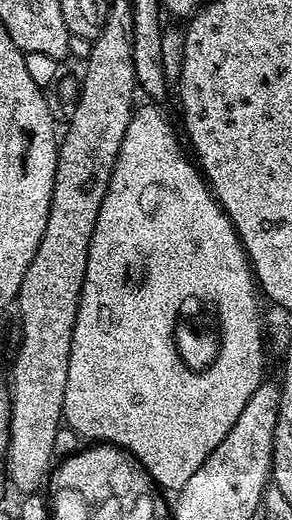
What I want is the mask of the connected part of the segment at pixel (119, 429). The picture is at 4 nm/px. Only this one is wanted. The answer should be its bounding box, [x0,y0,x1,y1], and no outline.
[62,104,266,491]

